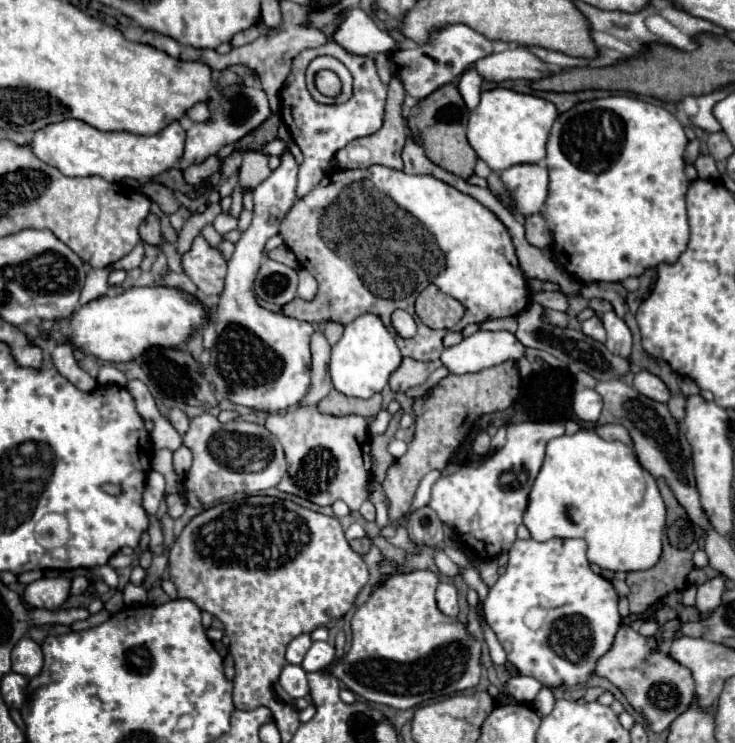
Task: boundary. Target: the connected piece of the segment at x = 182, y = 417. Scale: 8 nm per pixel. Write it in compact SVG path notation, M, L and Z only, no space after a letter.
M170 409L170 423L174 425L174 429L184 435L188 431L188 425L190 425L190 417L182 411L182 409Z

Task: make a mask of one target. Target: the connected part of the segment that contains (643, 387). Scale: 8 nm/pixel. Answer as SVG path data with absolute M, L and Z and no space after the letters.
M640 371L634 375L634 387L646 395L646 397L652 397L654 401L660 401L660 403L668 403L670 401L670 391L668 387L664 385L664 381L648 371Z

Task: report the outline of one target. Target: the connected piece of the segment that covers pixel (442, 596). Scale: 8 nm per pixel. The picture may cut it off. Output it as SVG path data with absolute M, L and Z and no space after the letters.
M440 583L438 585L438 591L436 591L436 603L438 603L438 609L450 617L456 617L458 615L458 593L456 593L456 587L452 583Z

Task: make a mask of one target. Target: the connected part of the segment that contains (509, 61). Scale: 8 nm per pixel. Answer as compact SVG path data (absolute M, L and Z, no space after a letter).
M510 47L502 53L492 53L474 65L482 79L488 81L506 81L506 79L530 79L538 81L540 77L552 75L548 63L536 57L528 47Z

